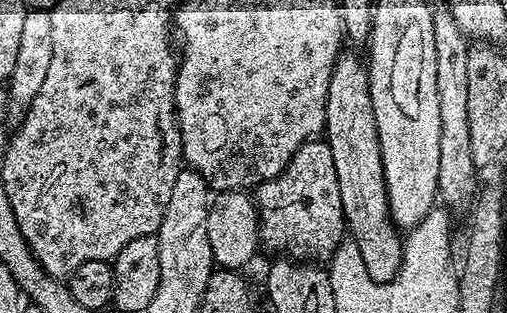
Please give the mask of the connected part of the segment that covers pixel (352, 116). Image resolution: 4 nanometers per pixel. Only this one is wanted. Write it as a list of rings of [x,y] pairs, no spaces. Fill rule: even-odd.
[[[351,49],[340,51],[333,65],[323,130],[329,153],[333,153],[333,169],[337,169],[337,185],[341,188],[341,209],[347,231],[361,249],[361,261],[365,261],[369,277],[378,283],[388,283],[403,267],[405,239],[391,218],[367,69],[364,60],[359,60],[354,54],[358,55]]]

